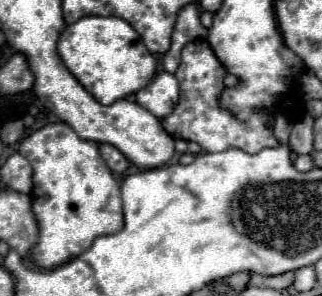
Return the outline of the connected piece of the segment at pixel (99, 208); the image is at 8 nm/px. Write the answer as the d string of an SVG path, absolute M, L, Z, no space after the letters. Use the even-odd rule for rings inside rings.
M47 123L39 131L33 131L19 143L19 153L25 155L33 167L33 213L39 223L39 241L33 247L33 253L27 257L33 265L41 269L51 269L67 263L71 257L81 255L91 247L95 237L117 233L123 227L123 207L121 191L111 171L101 171L105 163L101 161L95 141L79 139L77 133L67 123Z

